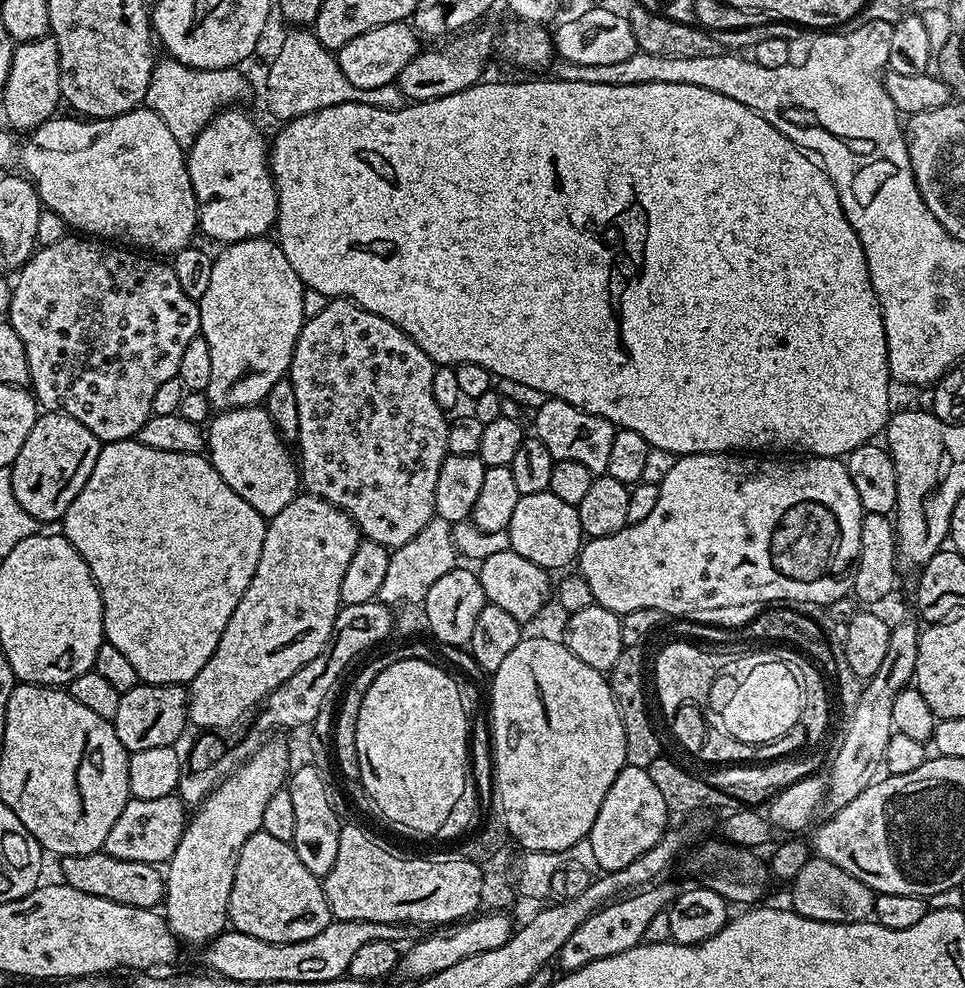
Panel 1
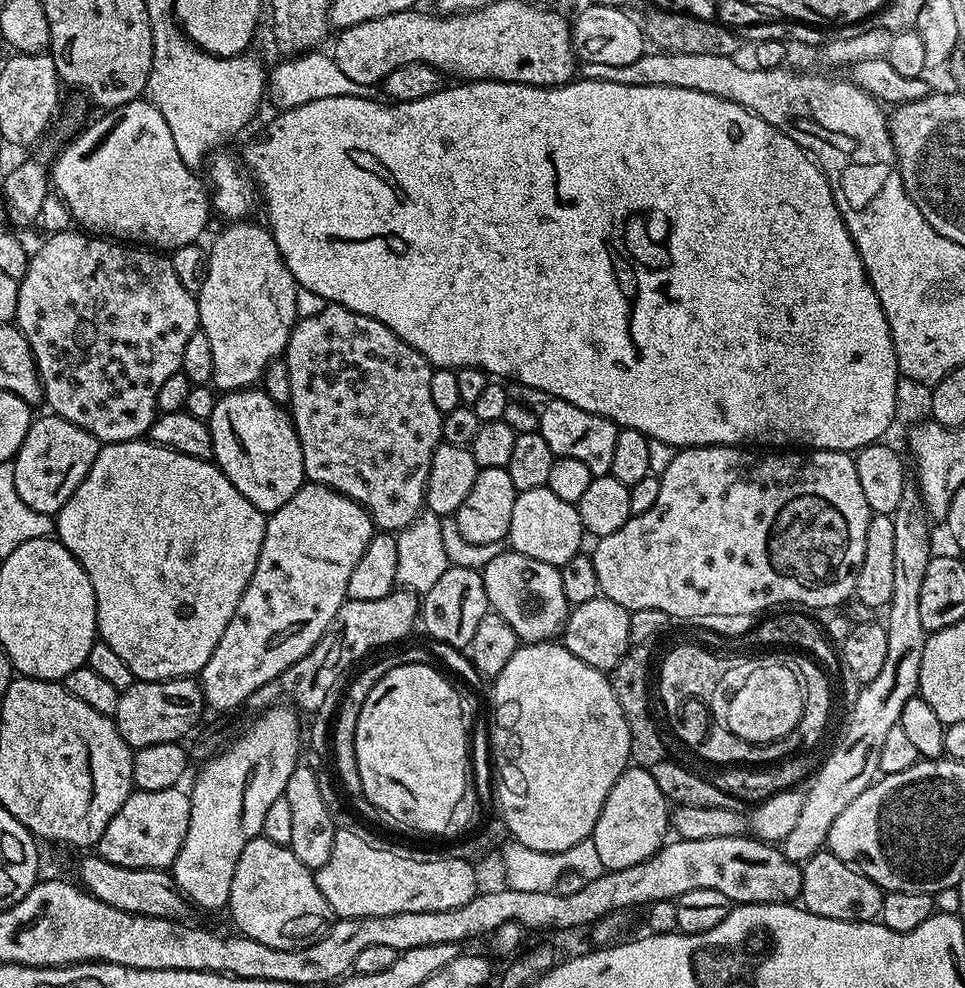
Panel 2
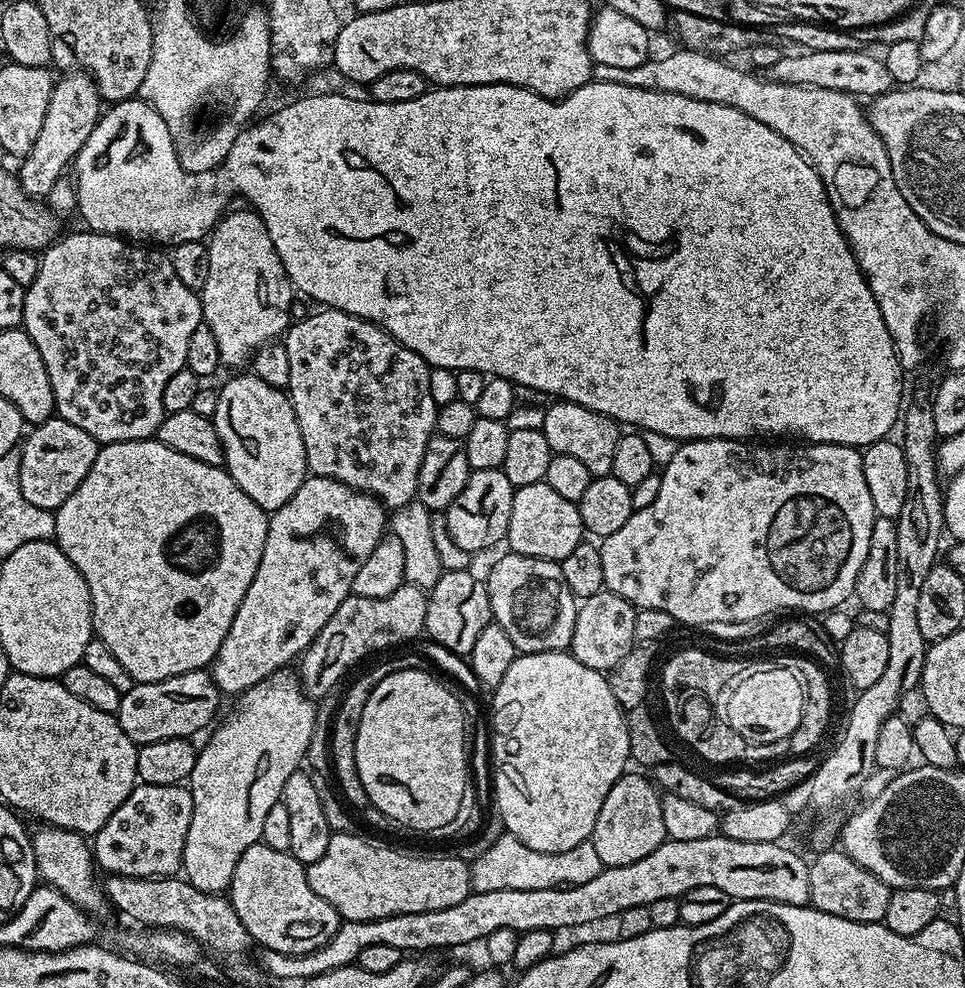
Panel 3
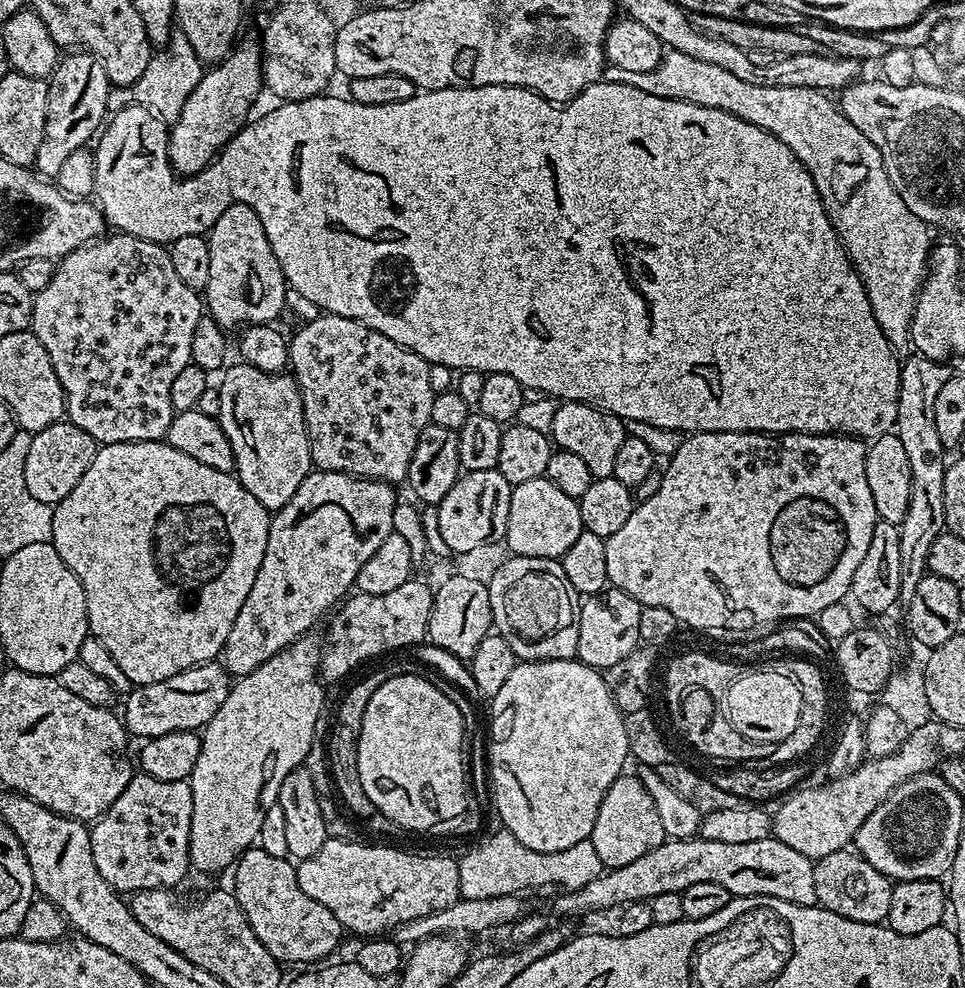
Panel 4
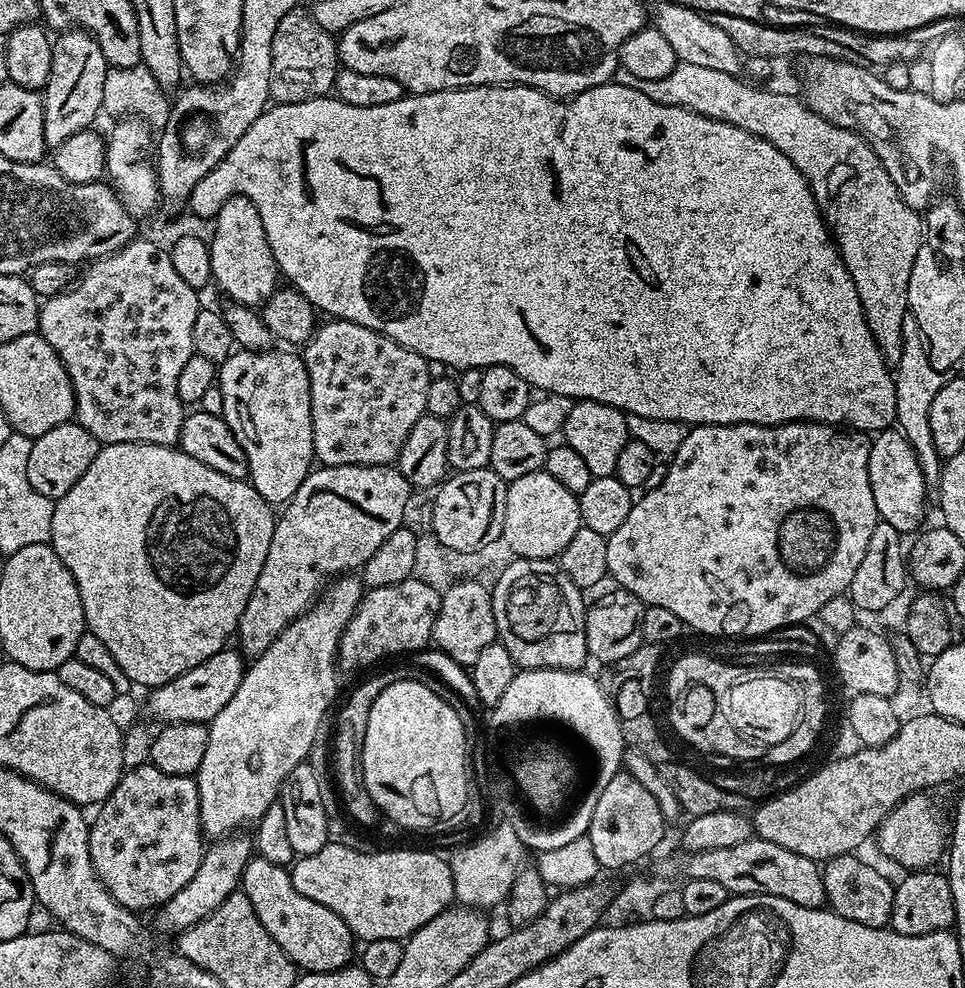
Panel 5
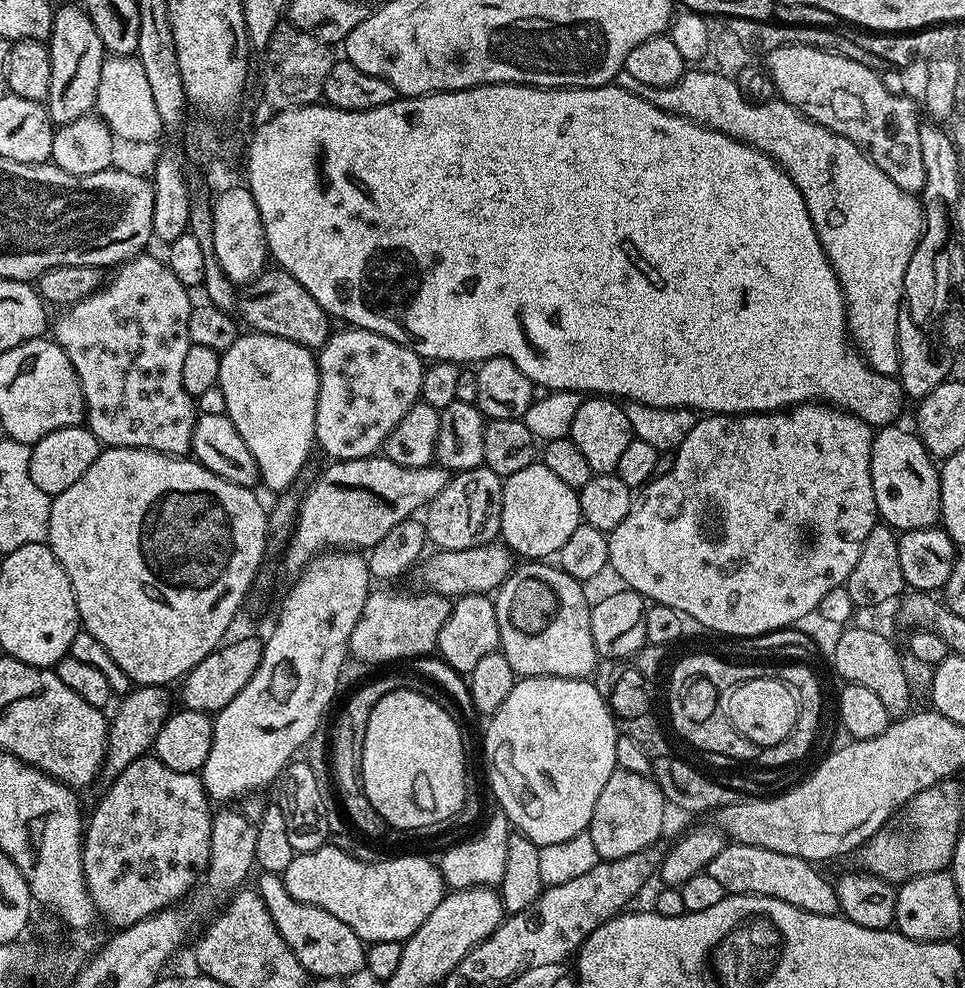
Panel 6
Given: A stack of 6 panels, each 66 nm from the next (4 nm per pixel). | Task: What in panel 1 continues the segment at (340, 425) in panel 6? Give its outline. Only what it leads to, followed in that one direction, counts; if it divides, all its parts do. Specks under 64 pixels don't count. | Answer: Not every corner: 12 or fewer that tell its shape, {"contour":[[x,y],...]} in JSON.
{"contour":[[332,298],[290,379],[303,487],[389,550],[436,516],[431,358]]}

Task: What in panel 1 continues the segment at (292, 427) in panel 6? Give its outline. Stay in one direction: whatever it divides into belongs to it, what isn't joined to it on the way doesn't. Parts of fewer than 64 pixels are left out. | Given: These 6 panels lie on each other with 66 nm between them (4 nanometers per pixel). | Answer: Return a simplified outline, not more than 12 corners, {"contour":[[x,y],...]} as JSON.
{"contour":[[264,406],[217,411],[206,455],[266,518],[302,488]]}

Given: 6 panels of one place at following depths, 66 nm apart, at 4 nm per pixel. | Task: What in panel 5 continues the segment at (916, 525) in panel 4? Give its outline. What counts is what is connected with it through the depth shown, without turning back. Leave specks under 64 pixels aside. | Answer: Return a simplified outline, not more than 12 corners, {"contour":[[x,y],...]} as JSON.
{"contour":[[902,318],[894,366],[896,424],[925,481],[942,458],[930,405],[948,378],[932,368],[924,338]]}

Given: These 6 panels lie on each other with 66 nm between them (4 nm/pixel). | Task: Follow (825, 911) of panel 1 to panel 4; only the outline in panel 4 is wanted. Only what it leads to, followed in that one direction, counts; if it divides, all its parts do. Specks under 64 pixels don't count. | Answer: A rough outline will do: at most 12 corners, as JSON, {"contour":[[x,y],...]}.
{"contour":[[855,850],[814,863],[817,905],[884,924],[893,881]]}

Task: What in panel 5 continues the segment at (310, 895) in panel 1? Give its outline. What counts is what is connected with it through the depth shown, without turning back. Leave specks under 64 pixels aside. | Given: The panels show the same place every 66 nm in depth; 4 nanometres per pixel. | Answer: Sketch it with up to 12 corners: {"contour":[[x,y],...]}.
{"contour":[[253,855],[242,890],[297,969],[349,967],[352,931]]}

